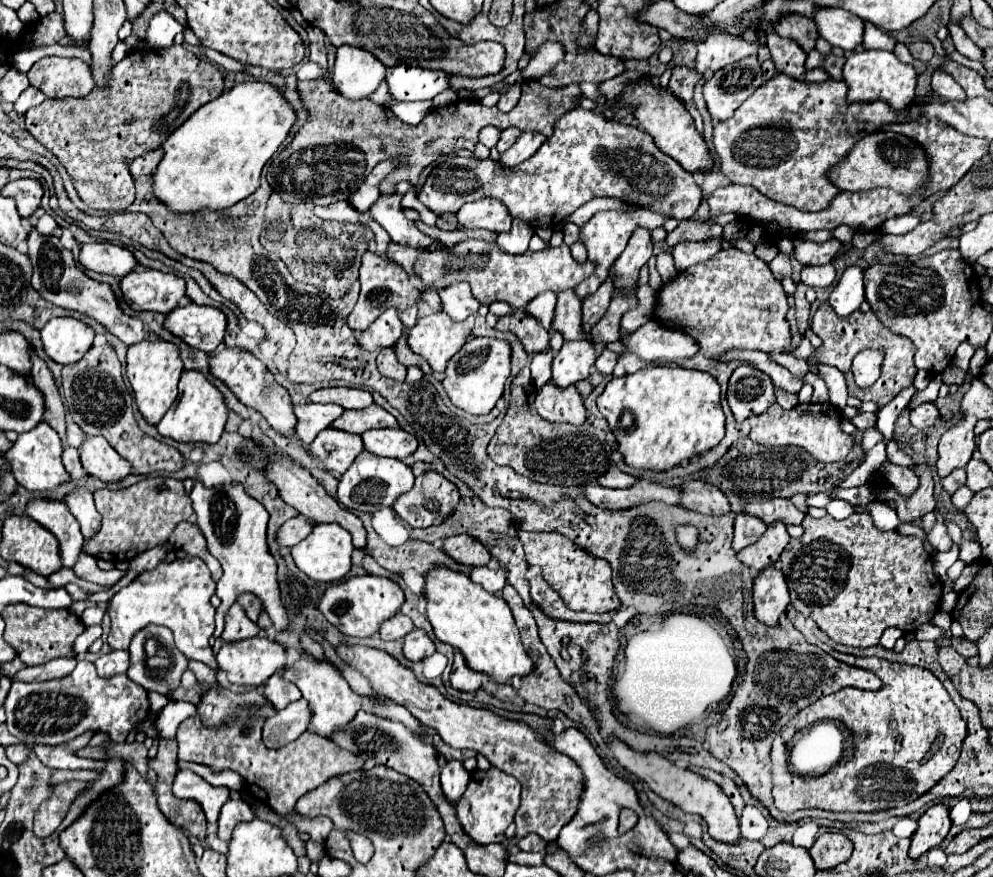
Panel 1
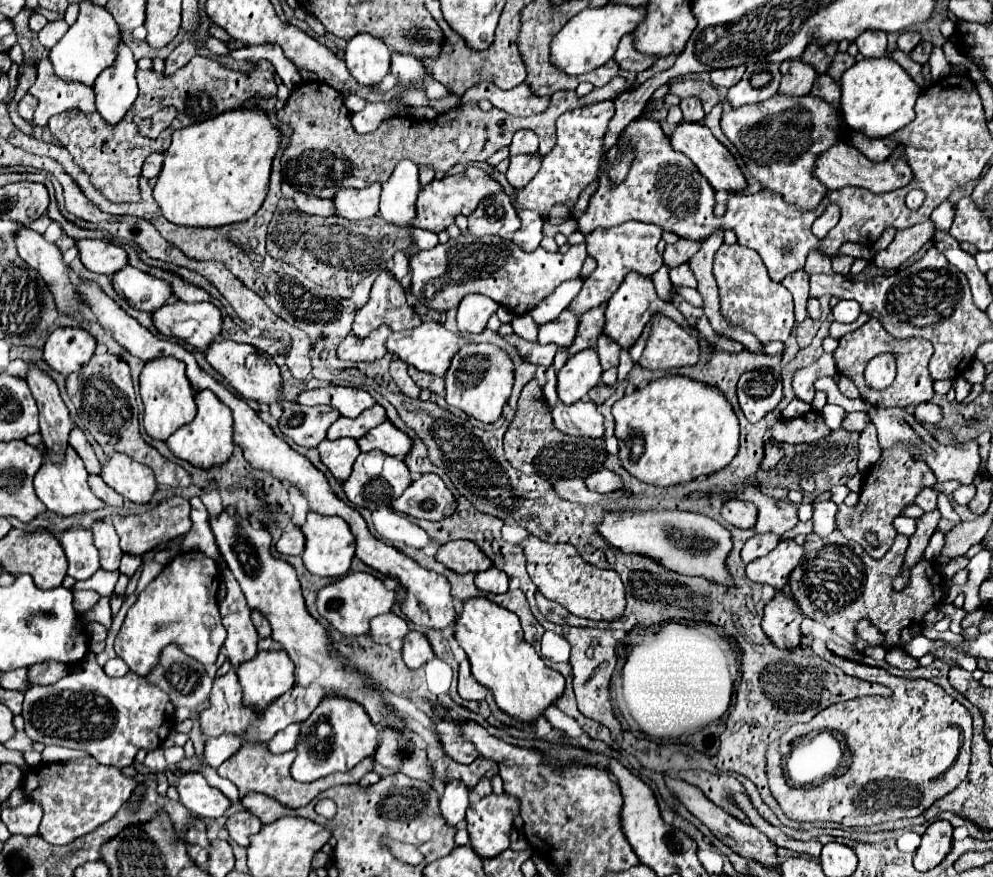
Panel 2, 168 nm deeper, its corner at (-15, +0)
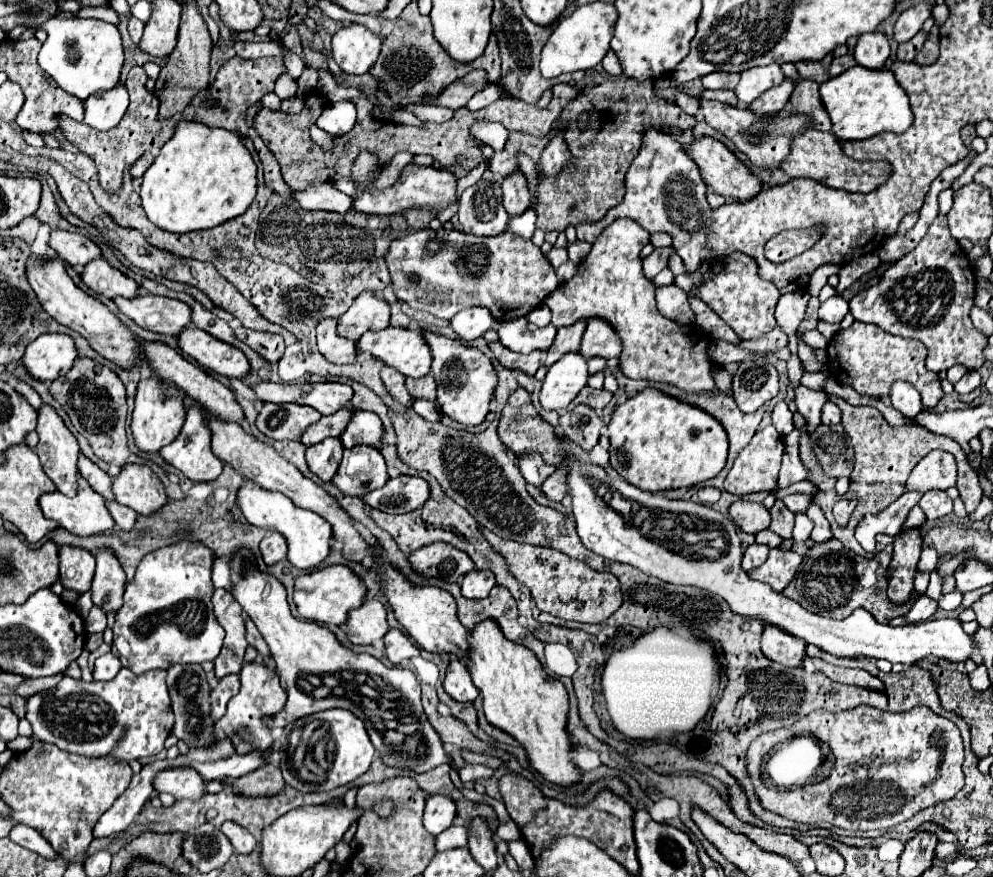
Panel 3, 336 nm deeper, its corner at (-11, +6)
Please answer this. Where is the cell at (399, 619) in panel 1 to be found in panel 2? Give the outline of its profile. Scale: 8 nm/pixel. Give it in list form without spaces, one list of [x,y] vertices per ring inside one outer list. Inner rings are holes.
[[[383,614],[371,620],[371,636],[379,644],[389,644],[395,638],[407,636],[407,632],[409,632],[407,620],[399,618],[397,614]]]

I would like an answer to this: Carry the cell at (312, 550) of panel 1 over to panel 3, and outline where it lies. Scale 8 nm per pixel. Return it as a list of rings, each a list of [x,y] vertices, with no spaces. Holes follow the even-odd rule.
[[[245,480],[237,490],[237,508],[241,510],[241,514],[251,526],[267,526],[279,532],[287,540],[287,560],[299,570],[317,568],[331,550],[331,542],[333,542],[331,526],[319,514],[297,508],[291,500],[287,500],[279,492],[263,490],[255,482]]]

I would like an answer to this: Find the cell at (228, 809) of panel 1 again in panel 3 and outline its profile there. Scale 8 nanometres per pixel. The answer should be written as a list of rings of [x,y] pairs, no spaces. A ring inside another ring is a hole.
[[[225,822],[223,824],[223,834],[229,838],[229,842],[233,844],[237,854],[251,854],[257,846],[257,840],[245,828],[241,828],[235,822]]]

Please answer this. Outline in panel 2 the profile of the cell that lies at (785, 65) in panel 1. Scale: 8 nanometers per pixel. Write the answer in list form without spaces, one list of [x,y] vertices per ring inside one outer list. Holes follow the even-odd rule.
[[[791,60],[791,68],[783,76],[779,92],[781,94],[791,94],[791,96],[809,94],[815,78],[817,78],[815,68],[809,68],[809,64],[803,64],[801,60]]]

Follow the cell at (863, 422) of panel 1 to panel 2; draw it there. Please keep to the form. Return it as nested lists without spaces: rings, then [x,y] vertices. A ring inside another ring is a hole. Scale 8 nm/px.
[[[853,412],[853,414],[847,414],[845,422],[843,422],[843,428],[849,430],[849,432],[863,432],[865,426],[869,424],[869,416],[863,414],[863,412]]]

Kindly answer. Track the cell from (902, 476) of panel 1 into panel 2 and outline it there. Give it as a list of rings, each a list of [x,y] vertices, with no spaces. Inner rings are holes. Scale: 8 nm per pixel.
[[[921,488],[921,492],[915,498],[915,504],[921,506],[925,512],[931,512],[937,508],[937,492],[933,488]]]

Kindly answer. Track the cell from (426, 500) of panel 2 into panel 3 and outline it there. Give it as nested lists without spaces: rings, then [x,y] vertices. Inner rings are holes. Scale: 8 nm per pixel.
[[[397,476],[387,482],[387,486],[365,494],[361,500],[375,508],[389,514],[403,514],[415,508],[421,508],[429,498],[429,486],[423,478],[413,476]]]

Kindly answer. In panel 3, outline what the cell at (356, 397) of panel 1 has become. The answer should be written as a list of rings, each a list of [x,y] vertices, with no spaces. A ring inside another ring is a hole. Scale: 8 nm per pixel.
[[[259,382],[249,386],[261,402],[273,404],[301,404],[311,406],[323,416],[337,412],[339,408],[347,406],[353,390],[345,384],[275,384],[275,382]]]

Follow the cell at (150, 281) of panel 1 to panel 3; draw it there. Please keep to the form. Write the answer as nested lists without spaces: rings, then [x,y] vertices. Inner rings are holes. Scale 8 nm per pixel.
[[[95,258],[87,262],[81,270],[81,280],[85,282],[87,288],[93,292],[113,298],[113,296],[123,296],[123,298],[133,298],[137,296],[137,284],[135,280],[127,278],[113,266],[109,266],[103,258]]]

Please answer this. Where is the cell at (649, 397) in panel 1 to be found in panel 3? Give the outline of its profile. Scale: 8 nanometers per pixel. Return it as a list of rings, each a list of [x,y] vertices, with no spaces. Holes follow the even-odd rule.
[[[645,388],[619,404],[609,422],[611,468],[645,492],[691,488],[715,478],[727,460],[727,434],[707,412],[683,404],[655,388]]]

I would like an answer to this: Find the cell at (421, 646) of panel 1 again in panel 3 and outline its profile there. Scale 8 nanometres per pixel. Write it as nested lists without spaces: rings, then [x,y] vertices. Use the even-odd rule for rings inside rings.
[[[389,630],[383,642],[385,642],[385,656],[391,664],[401,664],[403,660],[419,656],[421,652],[401,630]]]

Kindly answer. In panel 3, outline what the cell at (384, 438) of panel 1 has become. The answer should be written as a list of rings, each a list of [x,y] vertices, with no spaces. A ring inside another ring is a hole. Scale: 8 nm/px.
[[[355,410],[351,422],[347,424],[347,430],[339,436],[339,440],[343,442],[343,448],[353,448],[359,444],[379,446],[381,436],[383,436],[383,426],[379,416],[367,410]]]

